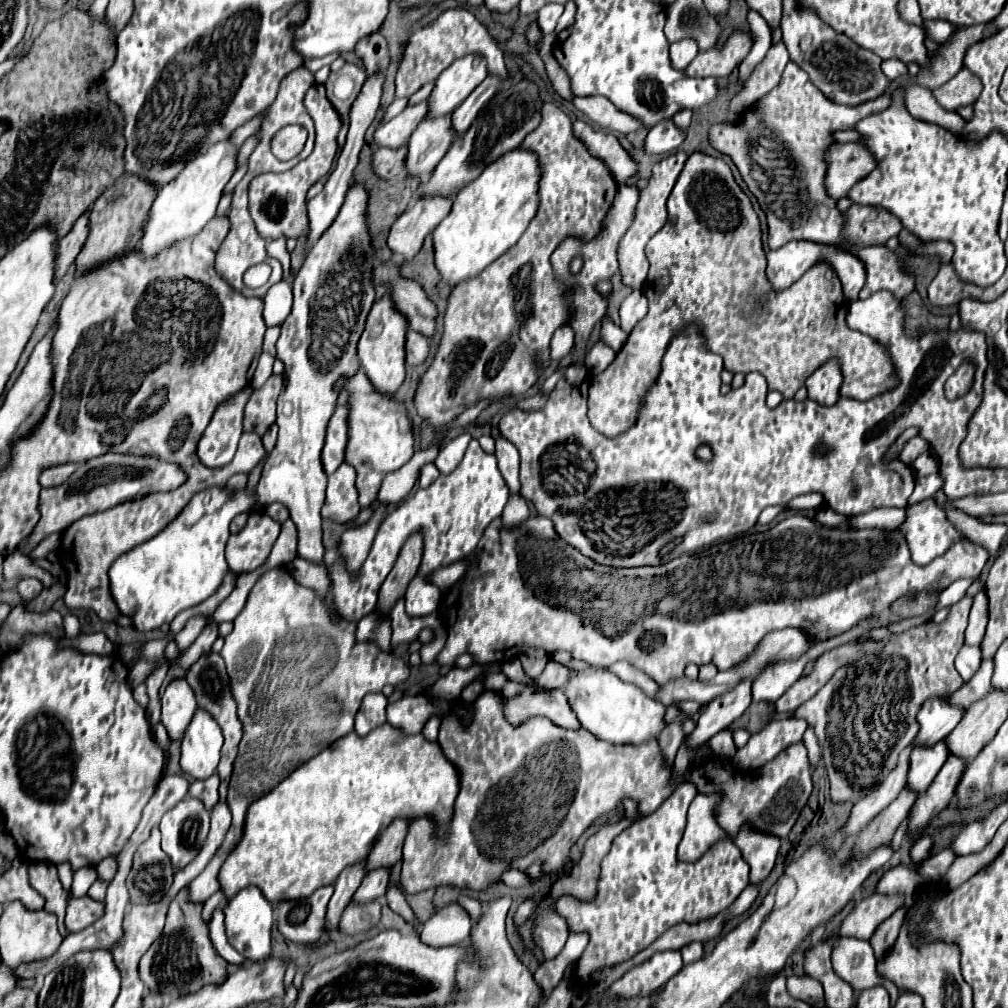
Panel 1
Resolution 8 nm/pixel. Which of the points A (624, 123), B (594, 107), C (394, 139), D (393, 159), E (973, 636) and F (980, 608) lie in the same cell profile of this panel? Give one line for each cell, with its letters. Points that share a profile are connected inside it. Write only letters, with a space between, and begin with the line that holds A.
A B
C
D
E F

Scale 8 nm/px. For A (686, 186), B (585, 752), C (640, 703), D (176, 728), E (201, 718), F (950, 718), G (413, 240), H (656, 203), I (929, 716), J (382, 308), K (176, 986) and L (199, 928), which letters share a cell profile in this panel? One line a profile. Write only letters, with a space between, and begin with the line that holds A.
A
B
C
D
E
F I
G
H
J
K L

